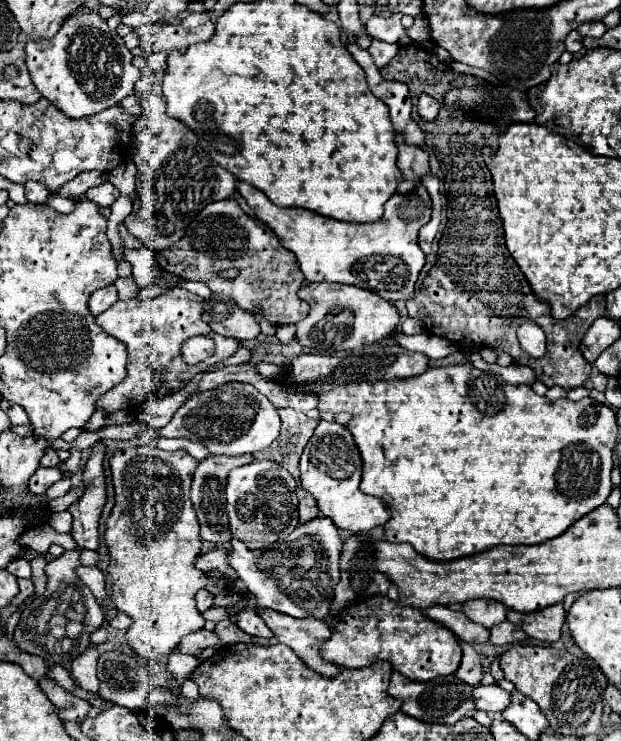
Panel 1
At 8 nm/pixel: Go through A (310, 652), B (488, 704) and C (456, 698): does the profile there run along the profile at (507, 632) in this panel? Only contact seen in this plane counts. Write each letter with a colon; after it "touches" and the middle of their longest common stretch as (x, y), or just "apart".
A: apart
B: apart
C: apart

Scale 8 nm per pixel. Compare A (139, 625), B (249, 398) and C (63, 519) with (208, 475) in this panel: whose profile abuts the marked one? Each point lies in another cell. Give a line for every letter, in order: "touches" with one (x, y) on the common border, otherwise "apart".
A: touches (192, 502)
B: touches (231, 455)
C: apart

